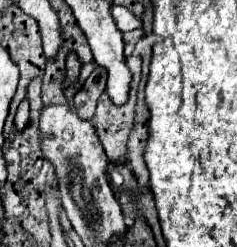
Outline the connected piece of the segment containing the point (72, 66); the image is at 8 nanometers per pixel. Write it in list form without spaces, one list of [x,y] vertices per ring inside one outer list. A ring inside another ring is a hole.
[[[72,53],[72,55],[68,55],[68,59],[66,59],[66,85],[72,85],[72,83],[76,83],[76,79],[78,79],[78,73],[80,73],[80,61],[76,61],[76,55]]]

